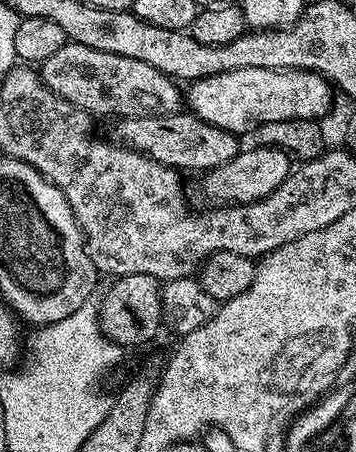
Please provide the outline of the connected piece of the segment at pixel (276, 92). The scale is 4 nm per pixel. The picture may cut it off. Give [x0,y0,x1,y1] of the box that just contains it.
[186,68,334,136]

